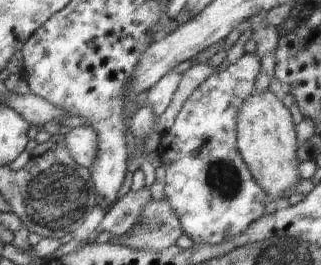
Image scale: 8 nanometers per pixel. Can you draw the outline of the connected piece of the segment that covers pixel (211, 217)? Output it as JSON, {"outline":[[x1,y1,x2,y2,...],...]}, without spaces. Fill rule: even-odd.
{"outline":[[244,54,236,62,215,70,192,92,173,126,162,134,156,149,165,168,164,199,177,215,184,234,194,245,218,245,238,237,253,221,265,215,263,209,269,202,265,190,253,180,248,166,240,155,237,146,236,122,242,102,254,92,255,78,259,76,260,60,255,54]]}

